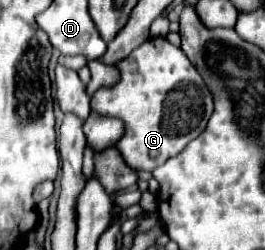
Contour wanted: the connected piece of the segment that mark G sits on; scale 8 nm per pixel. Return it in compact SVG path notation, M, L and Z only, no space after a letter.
M165 37L147 39L139 49L117 61L115 67L119 69L119 81L95 91L91 97L91 111L101 117L121 119L125 133L115 143L115 149L121 151L131 169L153 171L203 133L213 113L211 93L183 49L171 45Z

